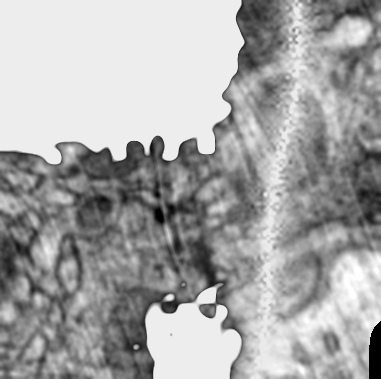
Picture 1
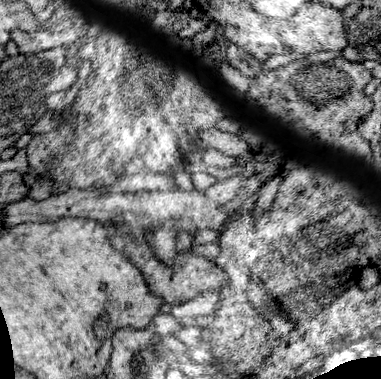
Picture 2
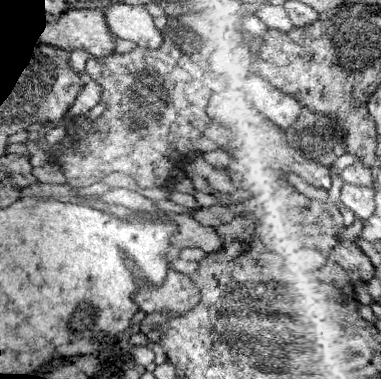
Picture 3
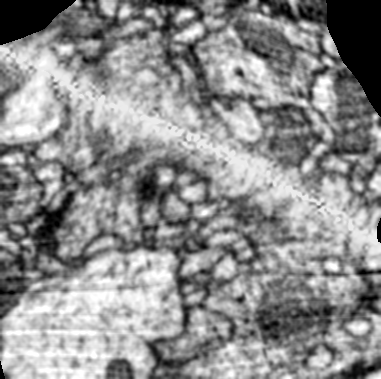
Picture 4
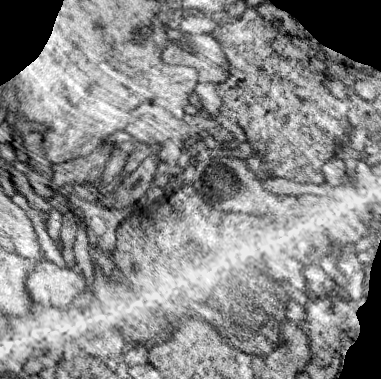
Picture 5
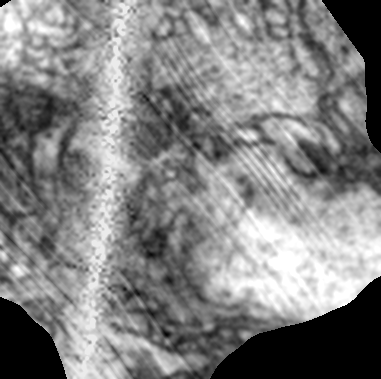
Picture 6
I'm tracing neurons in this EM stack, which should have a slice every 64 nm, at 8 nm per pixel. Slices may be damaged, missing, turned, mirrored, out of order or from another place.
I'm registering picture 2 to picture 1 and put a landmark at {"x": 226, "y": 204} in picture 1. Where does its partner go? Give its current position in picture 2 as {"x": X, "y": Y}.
{"x": 213, "y": 157}

